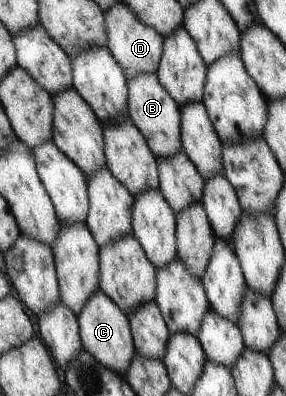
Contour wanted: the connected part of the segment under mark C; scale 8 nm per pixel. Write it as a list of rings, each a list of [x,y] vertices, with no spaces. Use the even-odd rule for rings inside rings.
[[[99,287],[85,309],[78,314],[77,320],[85,351],[90,352],[106,369],[126,377],[137,355],[129,317]]]

